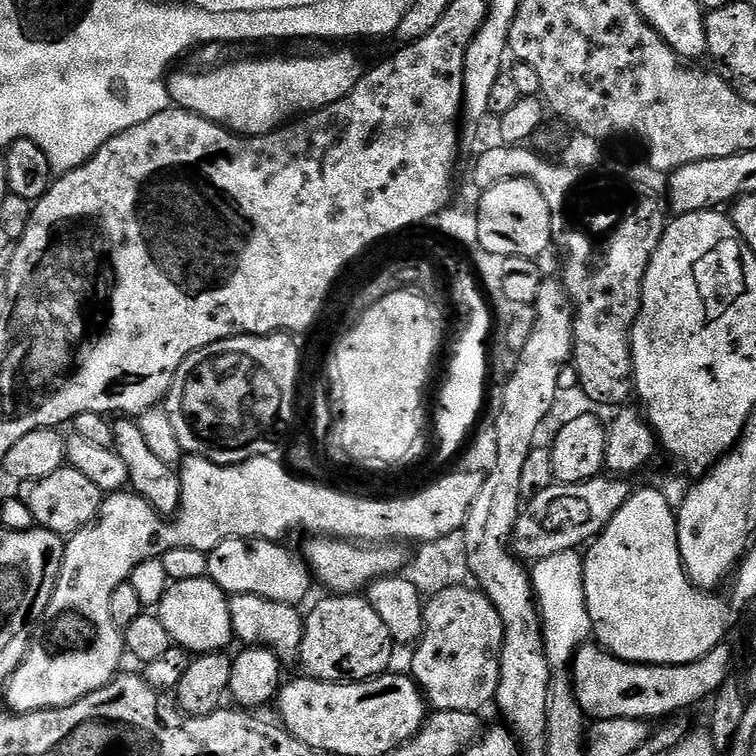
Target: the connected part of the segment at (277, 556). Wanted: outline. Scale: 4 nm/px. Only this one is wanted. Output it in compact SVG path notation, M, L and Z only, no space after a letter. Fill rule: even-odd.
M233 538L222 541L208 553L207 579L213 580L223 592L232 596L254 594L270 598L274 602L303 605L308 591L314 585L314 577L299 559L284 549L283 543L255 538Z

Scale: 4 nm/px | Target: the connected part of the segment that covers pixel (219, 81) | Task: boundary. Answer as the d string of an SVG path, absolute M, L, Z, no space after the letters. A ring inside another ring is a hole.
M328 52L325 56L237 58L223 68L212 68L209 72L187 71L173 71L167 77L166 89L172 99L169 101L175 107L212 120L237 136L265 136L293 118L346 98L364 77L366 64L352 52Z

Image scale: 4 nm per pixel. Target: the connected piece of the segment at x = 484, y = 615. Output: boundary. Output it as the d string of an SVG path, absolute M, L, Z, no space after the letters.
M459 586L442 590L427 601L424 609L424 632L415 645L416 653L412 656L410 675L420 685L424 699L435 711L466 710L477 714L483 713L487 704L496 698L498 678L500 677L500 655L504 641L502 618L490 602L490 598L479 587Z

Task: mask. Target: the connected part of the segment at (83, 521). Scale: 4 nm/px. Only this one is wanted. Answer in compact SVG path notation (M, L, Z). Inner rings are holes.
M65 466L50 474L50 478L24 482L19 488L19 499L26 502L37 525L65 538L71 538L75 532L83 532L100 515L100 508L106 499L106 494L98 490L90 478L86 478L83 467L80 466Z

